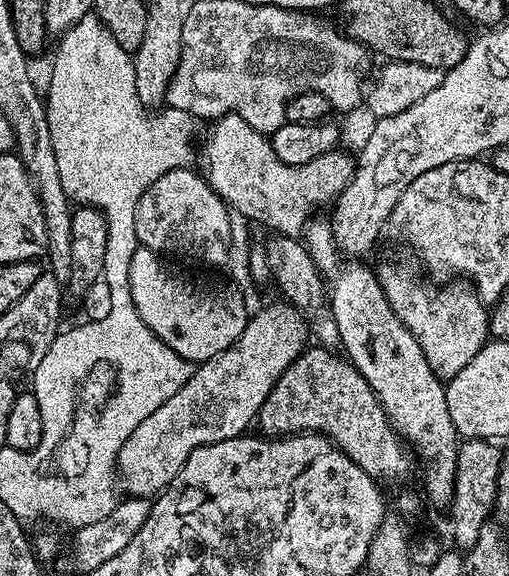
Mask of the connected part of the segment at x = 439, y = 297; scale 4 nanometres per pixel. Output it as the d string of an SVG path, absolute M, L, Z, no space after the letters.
M393 262L387 263L382 270L378 269L376 275L395 316L399 316L411 336L419 340L419 348L423 348L423 356L427 356L427 364L431 364L438 378L448 380L455 377L490 340L490 307L482 302L468 281L453 280L457 282L441 287L424 286Z

